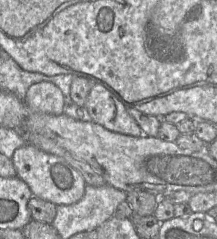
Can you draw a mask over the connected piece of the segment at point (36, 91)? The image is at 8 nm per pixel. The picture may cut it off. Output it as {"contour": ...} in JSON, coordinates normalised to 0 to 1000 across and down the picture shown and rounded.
{"contour":[[[180,343],[129,368],[115,435],[175,473],[281,481],[295,473],[300,410],[281,377],[249,351]]]}

